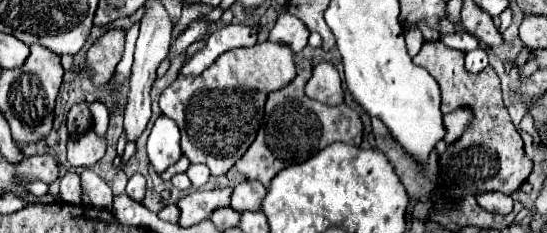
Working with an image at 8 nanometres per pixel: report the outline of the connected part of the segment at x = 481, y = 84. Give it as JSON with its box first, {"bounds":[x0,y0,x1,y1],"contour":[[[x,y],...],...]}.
{"bounds":[413,41,531,199],"contour":[[[425,41],[421,51],[413,57],[415,65],[425,67],[441,87],[441,111],[451,113],[457,107],[471,107],[475,119],[469,129],[447,147],[445,155],[441,155],[441,173],[445,195],[451,199],[461,199],[463,195],[483,193],[483,191],[503,191],[511,195],[527,181],[531,173],[531,161],[523,151],[523,139],[515,129],[507,107],[501,99],[499,77],[493,67],[485,67],[481,73],[467,73],[464,67],[465,53],[447,47],[441,41]]]}

